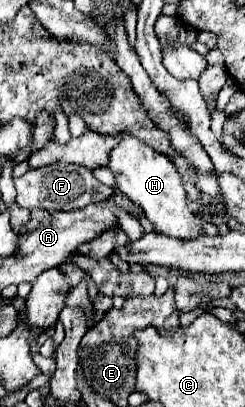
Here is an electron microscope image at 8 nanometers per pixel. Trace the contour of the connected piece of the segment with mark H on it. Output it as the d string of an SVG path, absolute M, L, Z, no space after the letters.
M127 134L125 140L111 150L109 168L115 172L117 188L141 206L145 218L155 226L155 234L177 240L195 240L205 236L205 220L187 206L187 192L183 188L181 174L169 156L155 152L145 142Z

